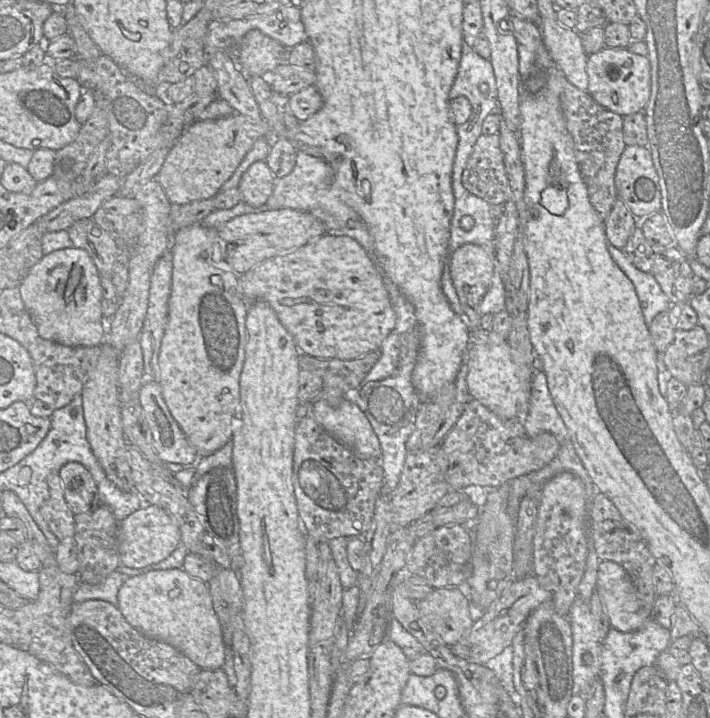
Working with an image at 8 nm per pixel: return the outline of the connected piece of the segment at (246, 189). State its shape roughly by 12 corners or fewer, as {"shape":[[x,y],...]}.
{"shape":[[266,161],[242,175],[241,199],[260,208],[272,194],[276,177]]}

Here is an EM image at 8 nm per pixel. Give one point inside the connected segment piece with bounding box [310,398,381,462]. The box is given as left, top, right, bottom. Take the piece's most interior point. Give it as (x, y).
(346, 422)

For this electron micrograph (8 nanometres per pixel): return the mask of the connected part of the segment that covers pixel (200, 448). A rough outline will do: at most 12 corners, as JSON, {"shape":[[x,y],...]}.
{"shape":[[217,229],[171,236],[157,362],[200,456],[232,440],[248,305]]}

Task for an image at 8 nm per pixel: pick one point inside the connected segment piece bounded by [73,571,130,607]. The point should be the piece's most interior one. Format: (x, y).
(108, 590)

